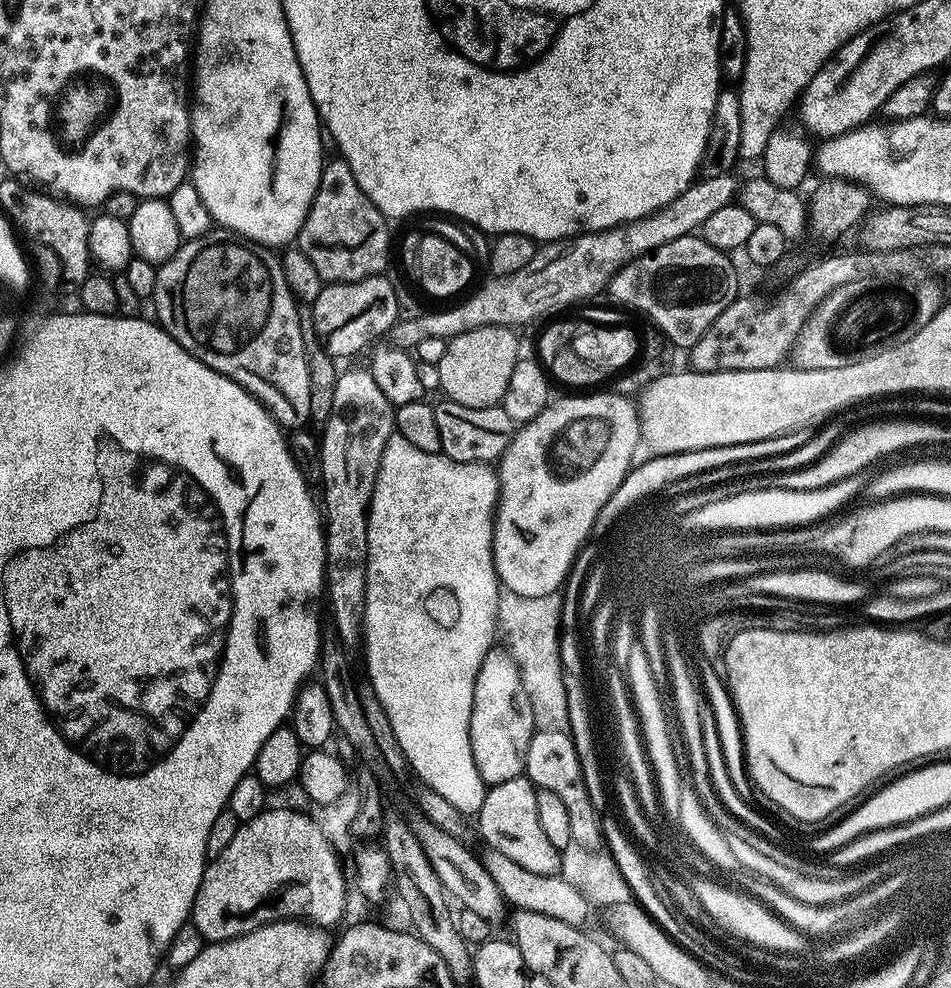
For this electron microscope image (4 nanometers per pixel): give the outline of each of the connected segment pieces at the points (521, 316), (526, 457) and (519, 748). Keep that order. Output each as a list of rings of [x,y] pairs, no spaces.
[[[729,174],[710,178],[709,180],[700,178],[688,185],[674,202],[662,206],[656,212],[651,212],[649,216],[643,216],[637,220],[631,220],[629,224],[619,224],[617,228],[604,228],[601,232],[582,232],[578,236],[570,236],[567,240],[553,240],[537,247],[534,258],[530,258],[527,266],[522,266],[518,274],[509,276],[492,276],[477,290],[473,296],[465,295],[457,308],[444,308],[441,312],[424,312],[421,316],[412,316],[397,320],[390,333],[392,348],[403,350],[415,350],[418,342],[426,342],[426,338],[442,338],[445,342],[458,334],[466,334],[466,330],[474,330],[479,324],[501,323],[509,326],[512,321],[528,320],[528,317],[536,316],[536,313],[549,309],[553,314],[559,314],[563,308],[568,308],[571,304],[576,304],[579,300],[584,300],[587,296],[596,296],[603,293],[613,278],[623,270],[631,260],[638,260],[648,252],[654,251],[658,246],[666,246],[666,242],[674,242],[674,238],[691,236],[714,214],[714,210],[722,210],[733,201],[738,192],[738,180],[735,175]]]
[[[596,390],[591,394],[568,394],[568,397],[565,400],[556,400],[553,399],[551,403],[549,403],[547,408],[543,408],[538,415],[536,415],[533,420],[531,420],[528,424],[517,427],[515,429],[512,440],[508,444],[508,449],[504,451],[504,455],[500,457],[498,461],[498,479],[500,482],[500,494],[496,501],[496,507],[494,509],[494,531],[492,533],[492,558],[496,562],[496,574],[497,577],[507,591],[513,592],[516,595],[522,596],[536,596],[536,595],[548,595],[551,592],[560,592],[561,589],[565,587],[565,583],[569,577],[569,572],[572,569],[572,564],[576,560],[576,556],[579,555],[581,548],[589,543],[590,537],[588,536],[592,532],[592,527],[596,524],[596,519],[599,521],[601,519],[604,507],[606,506],[606,502],[610,502],[610,498],[613,494],[618,490],[618,486],[622,486],[622,482],[628,476],[630,469],[632,468],[631,459],[633,457],[634,446],[638,446],[640,443],[640,420],[638,408],[635,403],[632,404],[627,400],[624,396],[615,396],[612,392],[600,392],[604,390]]]
[[[489,652],[482,662],[474,686],[468,731],[478,774],[488,786],[510,782],[510,778],[525,775],[528,744],[537,731],[534,714],[530,710],[530,698],[526,698],[526,690],[520,681],[518,664],[511,655],[501,652]]]

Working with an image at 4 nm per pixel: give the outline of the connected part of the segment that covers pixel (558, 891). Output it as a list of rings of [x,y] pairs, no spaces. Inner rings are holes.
[[[484,850],[484,853],[480,852],[478,857],[486,873],[490,874],[498,890],[501,891],[501,897],[506,905],[522,912],[546,914],[546,918],[558,918],[558,922],[570,922],[577,926],[585,923],[583,920],[586,900],[581,889],[571,879],[562,880],[559,875],[530,874],[526,866],[518,866],[518,862],[506,858],[506,854],[501,852]]]

